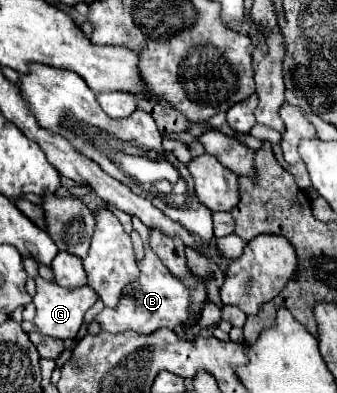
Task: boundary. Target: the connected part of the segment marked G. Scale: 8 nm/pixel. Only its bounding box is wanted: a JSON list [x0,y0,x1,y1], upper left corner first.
[34,277,98,339]

